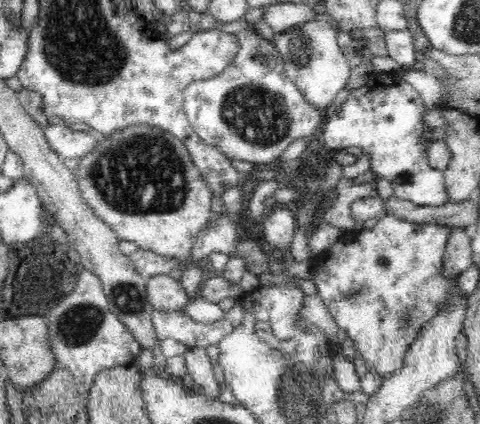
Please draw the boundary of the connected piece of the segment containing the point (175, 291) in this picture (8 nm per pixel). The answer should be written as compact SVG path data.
M160 274L146 279L148 301L157 310L181 309L190 298L184 287L168 274Z

